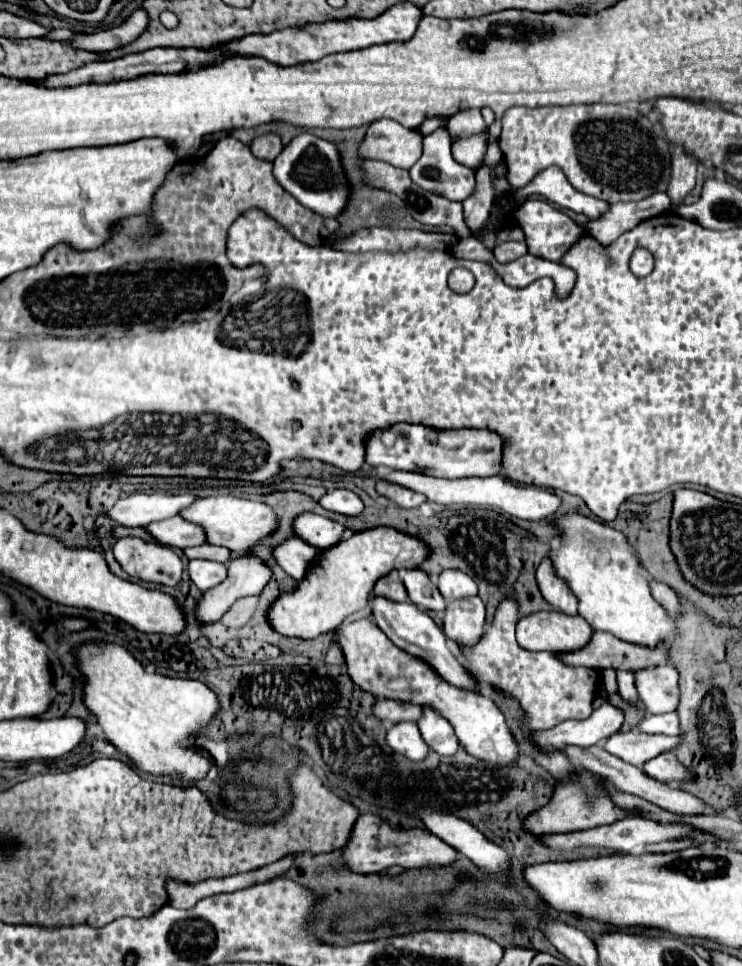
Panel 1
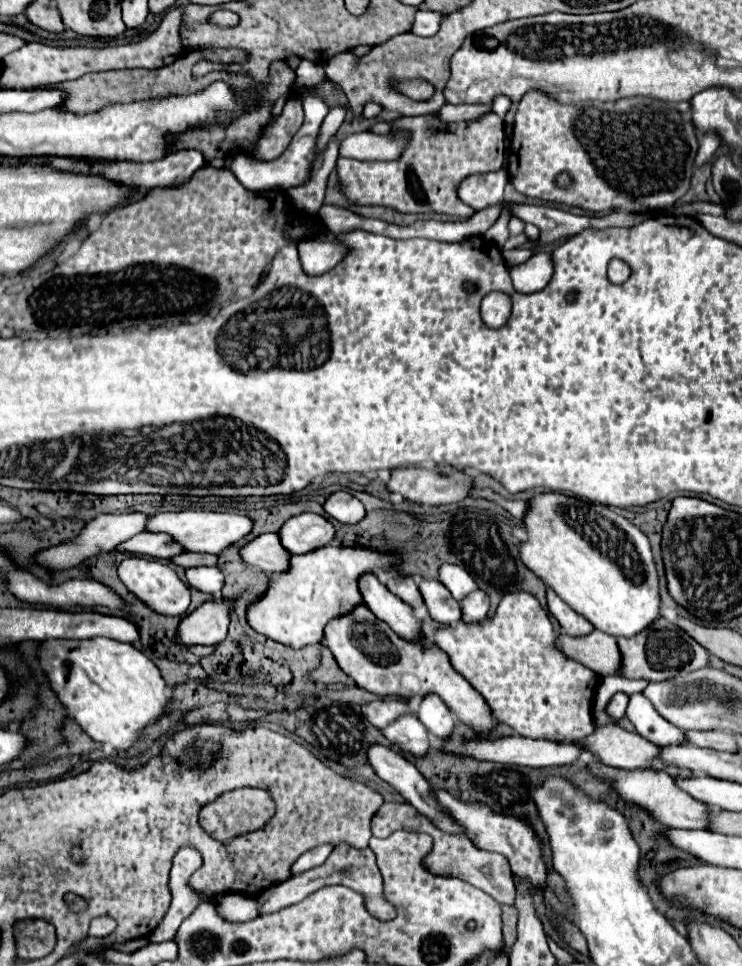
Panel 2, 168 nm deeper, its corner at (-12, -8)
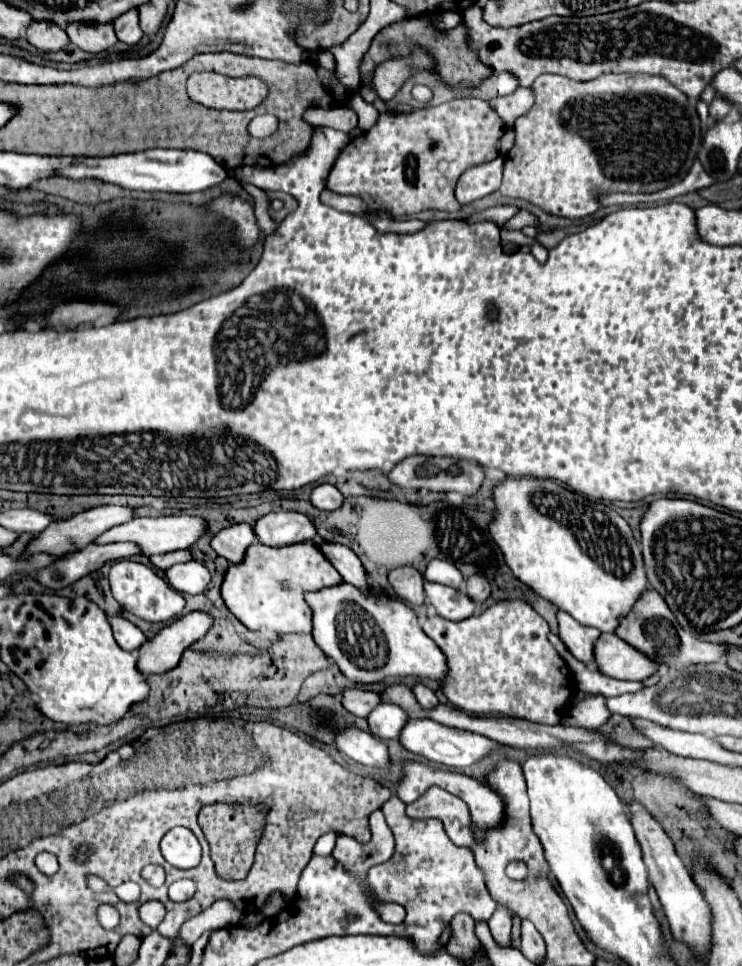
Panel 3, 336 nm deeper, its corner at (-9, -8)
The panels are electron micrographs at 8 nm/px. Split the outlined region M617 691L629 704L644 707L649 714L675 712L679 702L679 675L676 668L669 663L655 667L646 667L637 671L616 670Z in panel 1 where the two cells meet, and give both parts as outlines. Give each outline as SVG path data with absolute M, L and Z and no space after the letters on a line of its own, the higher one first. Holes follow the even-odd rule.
M669 663L634 671L639 701L649 714L675 712L679 702L679 675Z
M616 670L617 673L617 691L621 697L629 704L641 707L643 703L639 701L635 686L634 671L631 670Z

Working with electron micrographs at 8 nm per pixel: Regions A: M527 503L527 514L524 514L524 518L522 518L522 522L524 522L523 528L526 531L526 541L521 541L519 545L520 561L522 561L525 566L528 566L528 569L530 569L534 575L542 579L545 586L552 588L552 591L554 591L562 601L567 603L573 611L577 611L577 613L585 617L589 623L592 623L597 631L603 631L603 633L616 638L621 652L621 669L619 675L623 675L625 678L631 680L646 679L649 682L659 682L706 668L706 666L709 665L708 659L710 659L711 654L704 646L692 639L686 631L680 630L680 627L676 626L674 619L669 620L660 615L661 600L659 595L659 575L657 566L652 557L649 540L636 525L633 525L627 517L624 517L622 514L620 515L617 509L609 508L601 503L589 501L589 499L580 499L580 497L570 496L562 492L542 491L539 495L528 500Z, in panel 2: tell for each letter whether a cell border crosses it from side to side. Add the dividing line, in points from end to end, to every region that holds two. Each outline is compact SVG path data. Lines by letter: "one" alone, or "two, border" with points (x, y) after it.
A: two, border (661, 616), (656, 618), (645, 629), (630, 637), (618, 636), (616, 638)

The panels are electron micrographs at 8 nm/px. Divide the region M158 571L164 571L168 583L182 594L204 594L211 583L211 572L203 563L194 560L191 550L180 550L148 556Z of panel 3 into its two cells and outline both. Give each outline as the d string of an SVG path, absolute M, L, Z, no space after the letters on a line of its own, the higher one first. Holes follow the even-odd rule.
M180 550L172 553L162 553L148 556L150 562L158 571L164 571L173 565L188 563L194 560L191 550Z
M192 560L181 563L165 570L168 583L182 594L204 594L211 583L211 572L203 563Z

